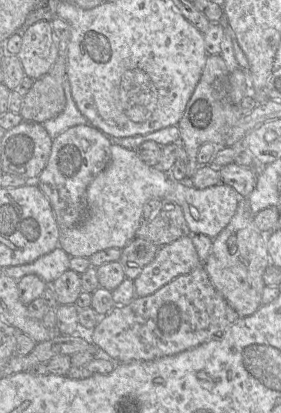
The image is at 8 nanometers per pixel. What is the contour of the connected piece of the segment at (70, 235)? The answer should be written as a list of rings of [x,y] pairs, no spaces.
[[[112,144],[109,165],[88,186],[88,214],[86,219],[77,226],[61,228],[59,246],[71,257],[88,258],[108,248],[123,249],[136,237],[136,232],[143,223],[144,205],[151,199],[174,200],[182,207],[191,235],[206,235],[211,239],[216,238],[230,223],[241,200],[236,190],[229,185],[221,183],[205,189],[196,189],[190,181],[175,181],[168,172],[148,166],[139,158],[136,150]]]

